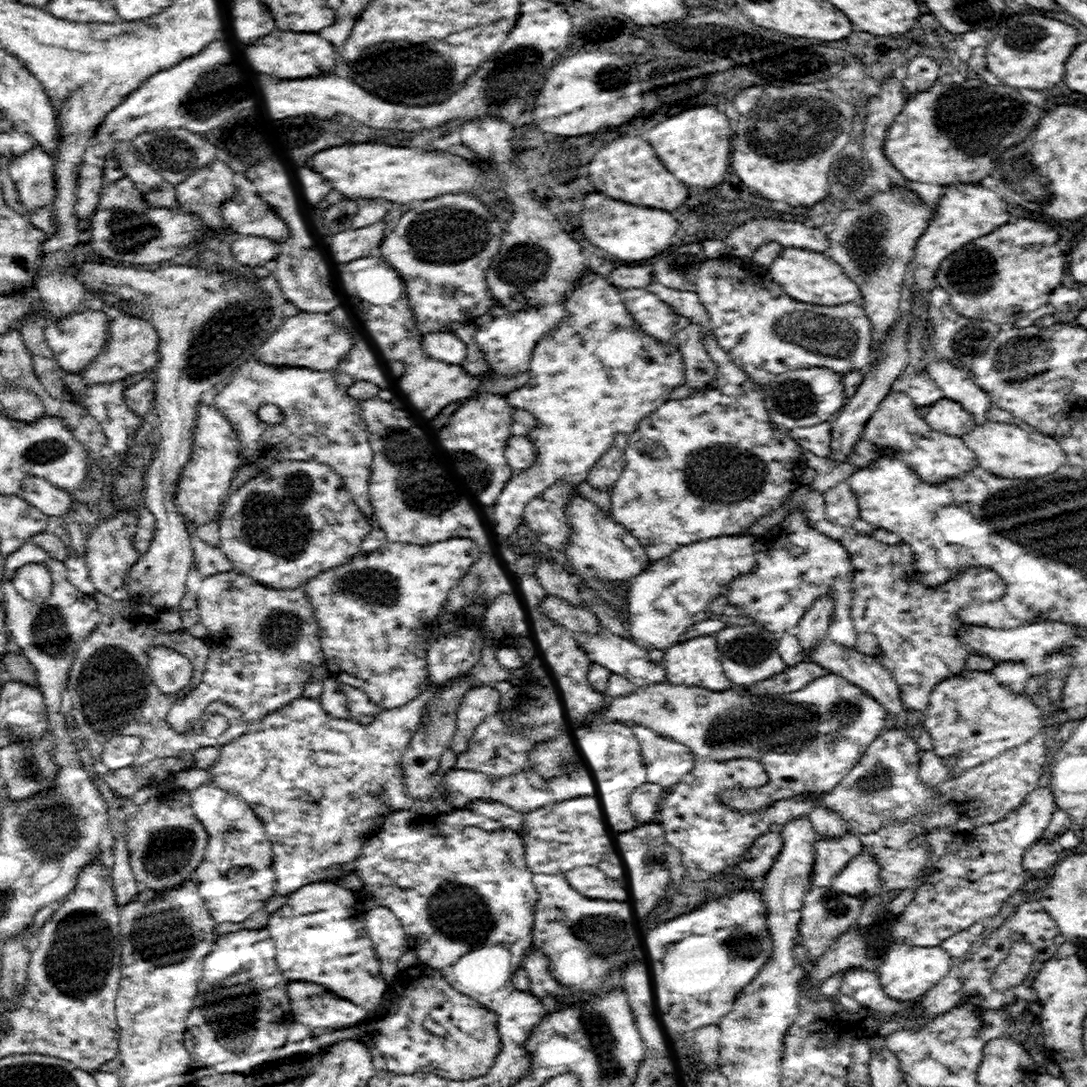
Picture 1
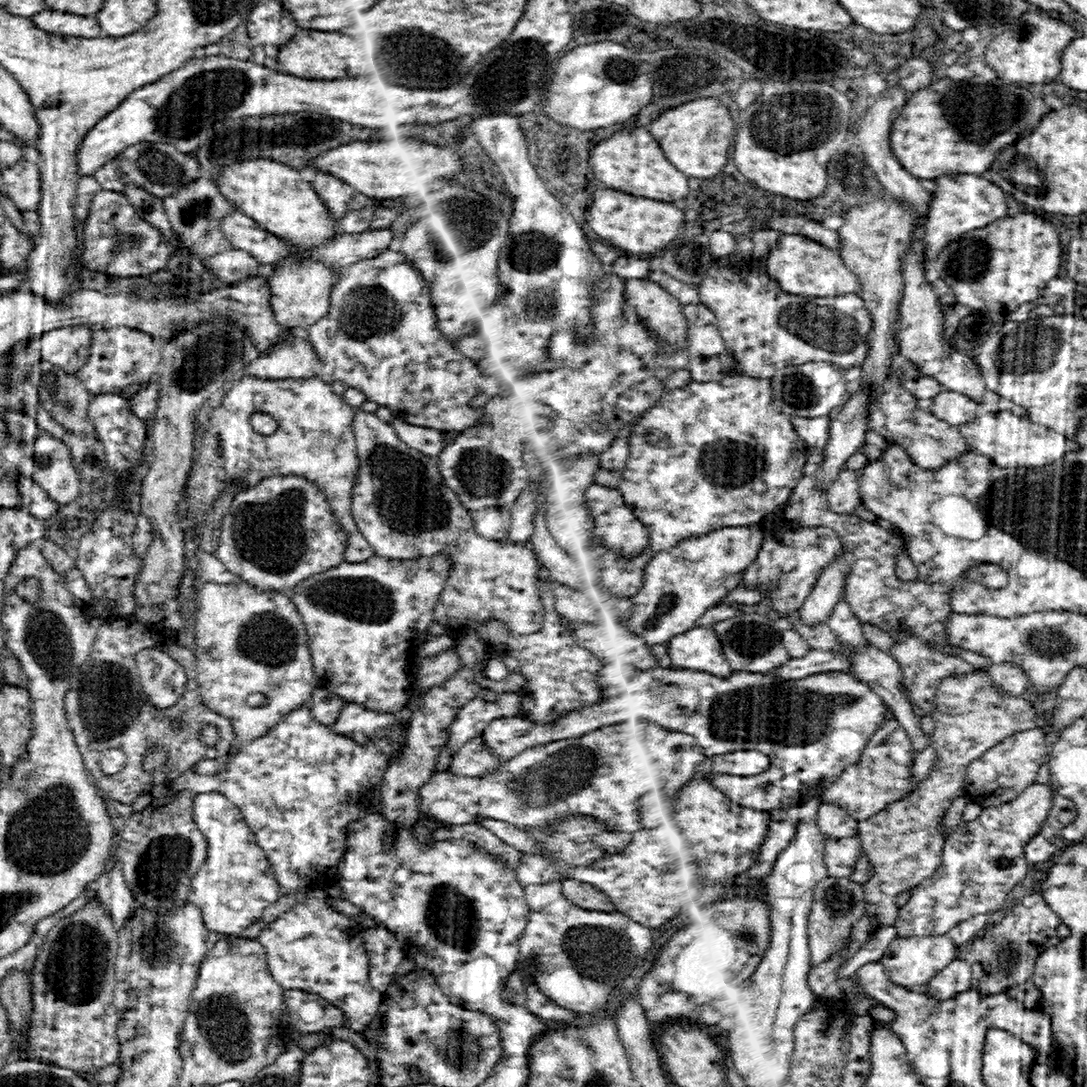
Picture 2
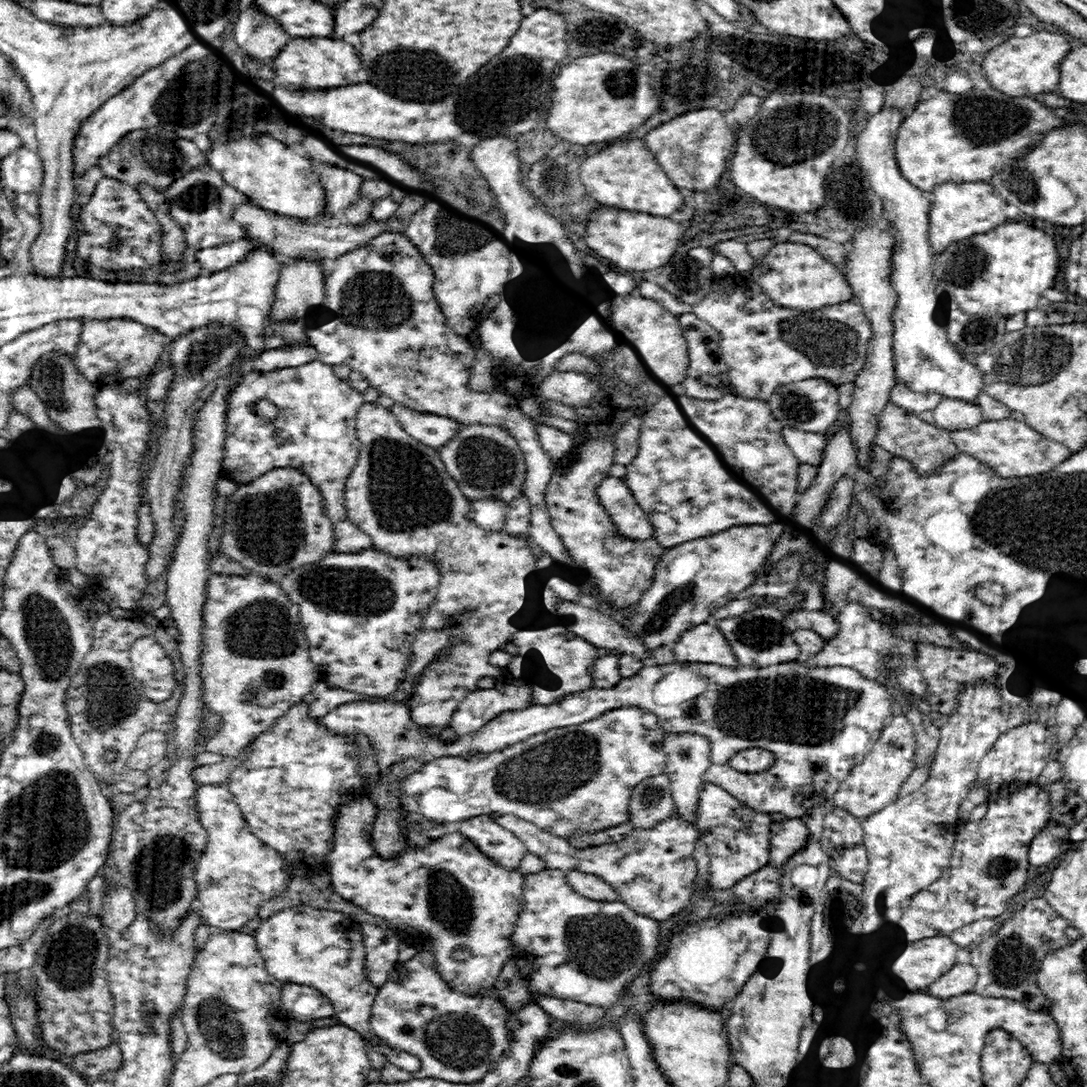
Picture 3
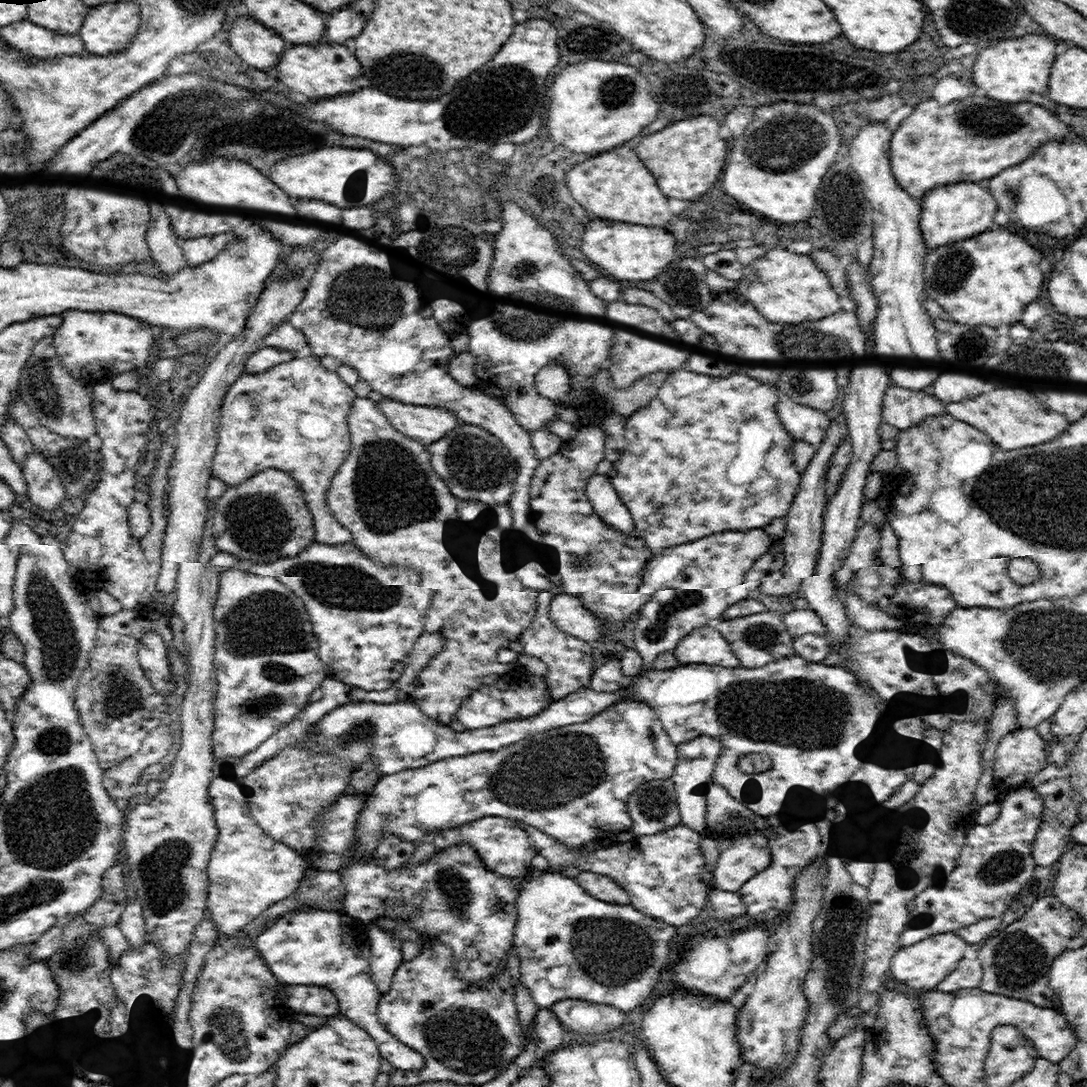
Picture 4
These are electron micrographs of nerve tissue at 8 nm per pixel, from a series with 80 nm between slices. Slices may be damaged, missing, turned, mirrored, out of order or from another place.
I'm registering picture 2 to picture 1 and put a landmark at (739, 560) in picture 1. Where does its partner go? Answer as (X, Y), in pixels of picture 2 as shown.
(745, 551)

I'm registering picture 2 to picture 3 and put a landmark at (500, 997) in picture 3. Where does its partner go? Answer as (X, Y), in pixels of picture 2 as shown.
(500, 1005)

